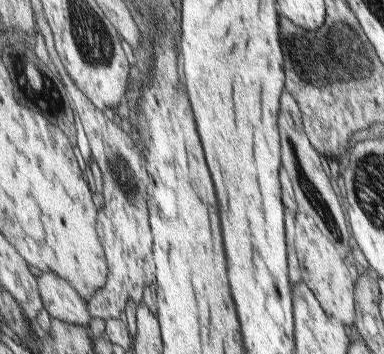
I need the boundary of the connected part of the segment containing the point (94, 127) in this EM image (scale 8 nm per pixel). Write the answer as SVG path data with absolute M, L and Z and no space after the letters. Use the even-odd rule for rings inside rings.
M74 85L65 87L76 116L76 129L90 139L92 155L102 169L102 194L100 196L100 216L98 221L99 237L106 249L109 267L107 284L89 301L89 311L92 317L103 321L118 318L122 311L132 303L140 303L144 289L156 281L156 265L152 257L154 237L151 223L151 210L148 208L149 195L148 161L131 133L126 133L118 123L108 119L90 99Z

